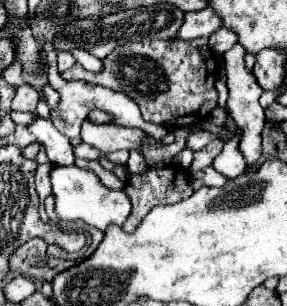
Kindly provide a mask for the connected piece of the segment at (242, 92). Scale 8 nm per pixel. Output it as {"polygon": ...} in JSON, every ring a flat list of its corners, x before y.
{"polygon":[[236,44,232,50,228,50,228,52,224,54,224,60,226,60,226,76,228,76,228,92,230,92,228,102,226,102,226,108,230,110,234,122,236,122,236,124,242,128,242,132,244,132,244,134,242,134,242,140,240,140,240,152,244,154,246,164,252,166,252,164,260,158,260,154,262,154,262,148,260,148,260,142,262,142,260,132,262,132,262,126,264,126,266,118,264,118,262,106,258,104,258,98,260,98,260,94,262,94,262,88,258,86,258,82,254,80,254,76,246,70,246,66,244,66,244,56,246,56,246,50,242,48,242,44]]}

